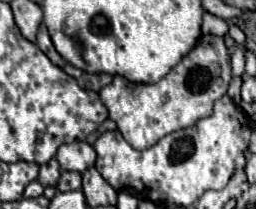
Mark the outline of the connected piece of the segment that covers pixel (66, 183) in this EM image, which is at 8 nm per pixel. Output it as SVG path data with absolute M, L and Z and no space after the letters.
M63 171L61 179L57 183L59 191L73 191L73 189L81 189L81 175L75 171Z

